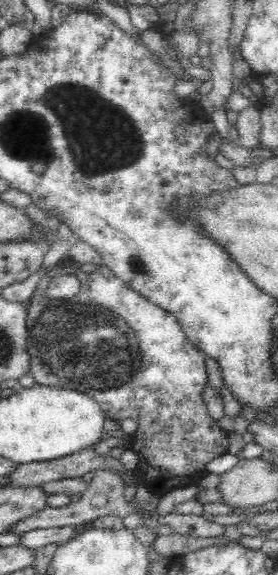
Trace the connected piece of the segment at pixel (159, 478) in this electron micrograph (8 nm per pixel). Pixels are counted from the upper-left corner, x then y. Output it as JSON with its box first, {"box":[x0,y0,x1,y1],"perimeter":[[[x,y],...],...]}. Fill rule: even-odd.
{"box":[26,265,229,497],"perimeter":[[[54,265],[48,268],[46,274],[39,281],[39,285],[35,289],[32,296],[29,298],[29,305],[27,309],[26,318],[27,329],[27,344],[26,351],[29,353],[29,374],[33,377],[36,384],[44,386],[63,387],[65,389],[73,390],[77,389],[79,393],[89,395],[101,406],[101,409],[107,413],[108,417],[114,418],[118,421],[127,417],[133,417],[139,421],[139,429],[132,435],[132,447],[138,455],[137,468],[141,475],[141,482],[154,494],[159,497],[175,487],[185,487],[186,485],[194,484],[195,481],[200,480],[205,474],[205,464],[209,463],[211,459],[215,459],[218,455],[228,453],[229,449],[229,432],[222,429],[218,425],[218,421],[211,418],[207,411],[207,406],[203,402],[201,391],[203,387],[208,384],[207,369],[205,366],[205,357],[202,352],[197,348],[183,333],[183,329],[175,316],[171,313],[164,311],[155,303],[147,300],[143,295],[137,293],[137,291],[131,290],[126,287],[119,279],[115,278],[113,272],[109,267],[105,265],[96,266],[96,270],[90,273],[81,270],[81,267],[63,265]],[[69,273],[77,276],[80,280],[80,291],[71,298],[66,299],[51,299],[47,298],[47,289],[49,283],[57,277],[57,275],[63,275]]]}

